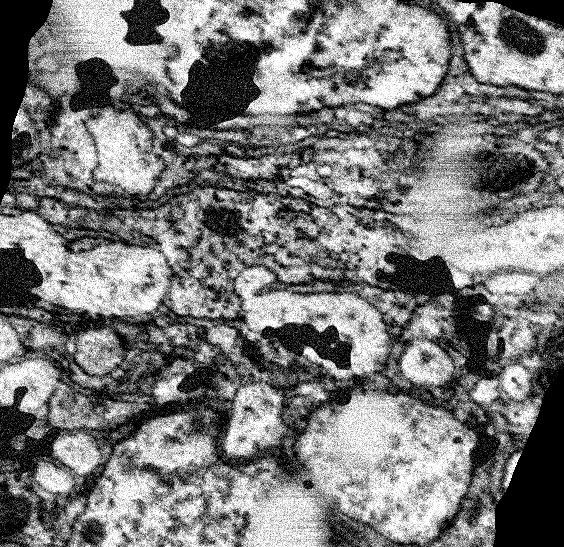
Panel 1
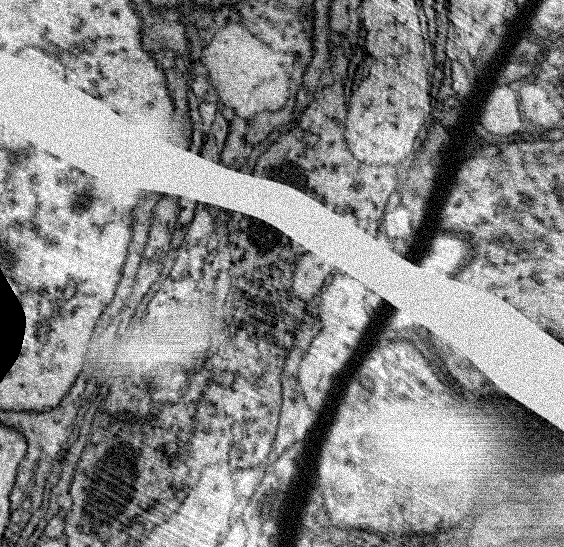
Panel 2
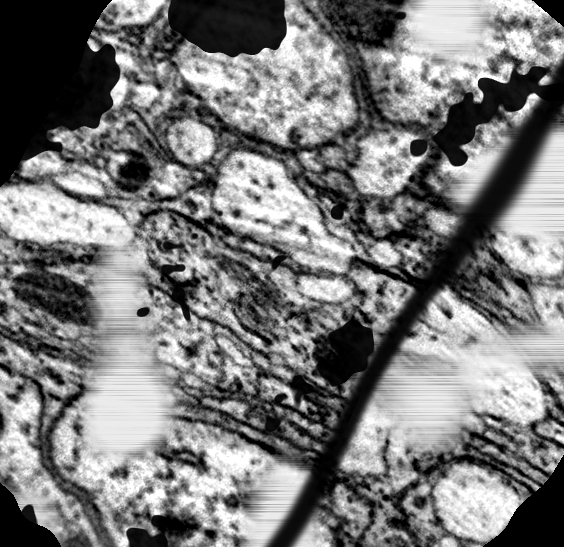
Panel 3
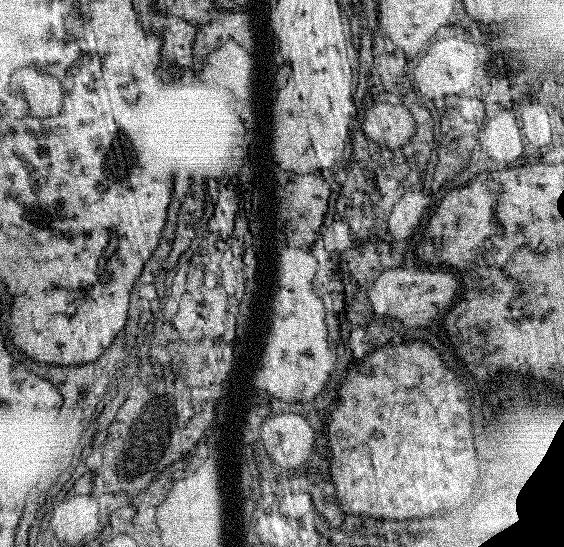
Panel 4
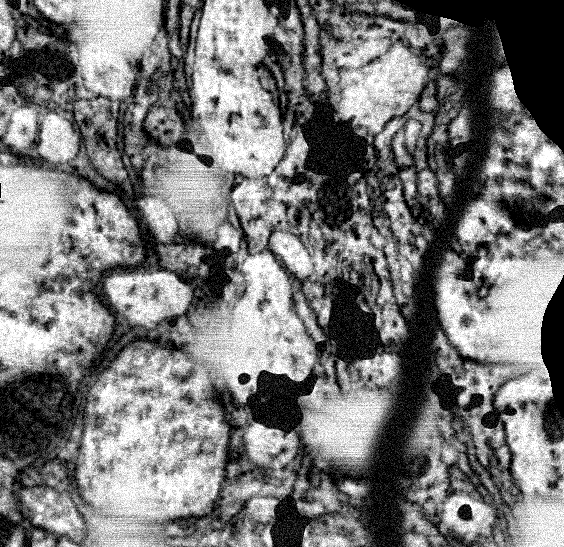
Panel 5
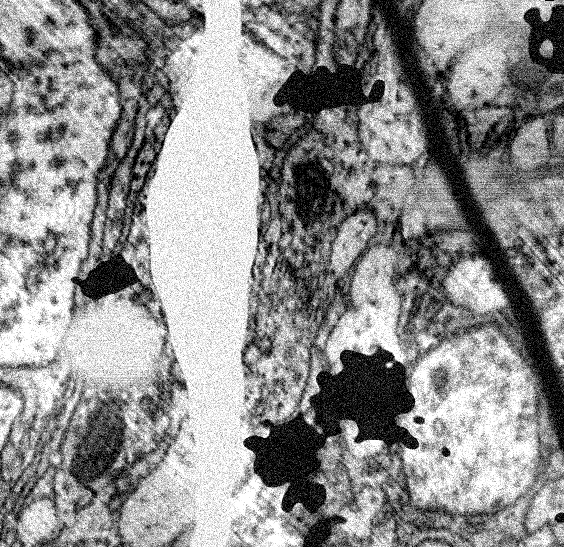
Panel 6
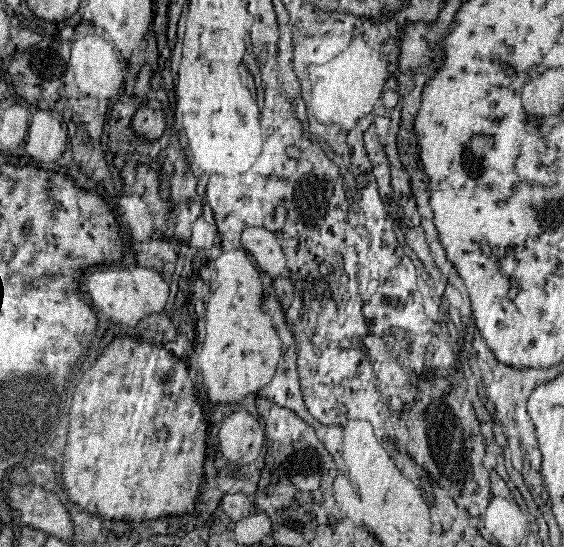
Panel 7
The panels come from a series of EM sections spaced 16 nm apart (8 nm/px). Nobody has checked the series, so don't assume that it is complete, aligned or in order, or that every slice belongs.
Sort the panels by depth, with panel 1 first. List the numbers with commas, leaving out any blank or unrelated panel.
1, 4, 3, 5, 7, 2, 6

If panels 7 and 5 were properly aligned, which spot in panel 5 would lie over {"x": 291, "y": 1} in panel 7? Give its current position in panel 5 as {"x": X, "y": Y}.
{"x": 318, "y": 4}

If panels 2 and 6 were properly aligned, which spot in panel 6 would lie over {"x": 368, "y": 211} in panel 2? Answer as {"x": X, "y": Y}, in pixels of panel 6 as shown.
{"x": 385, "y": 213}

